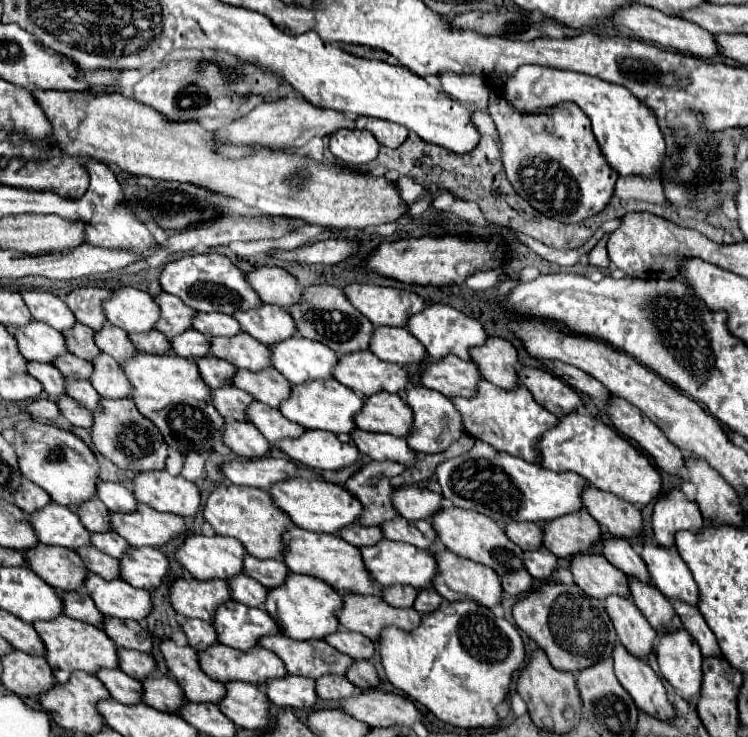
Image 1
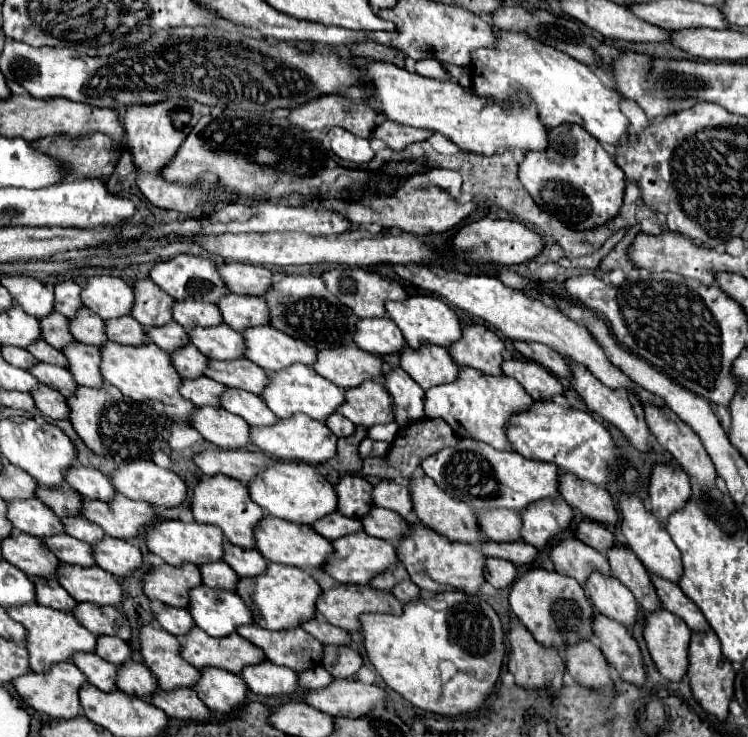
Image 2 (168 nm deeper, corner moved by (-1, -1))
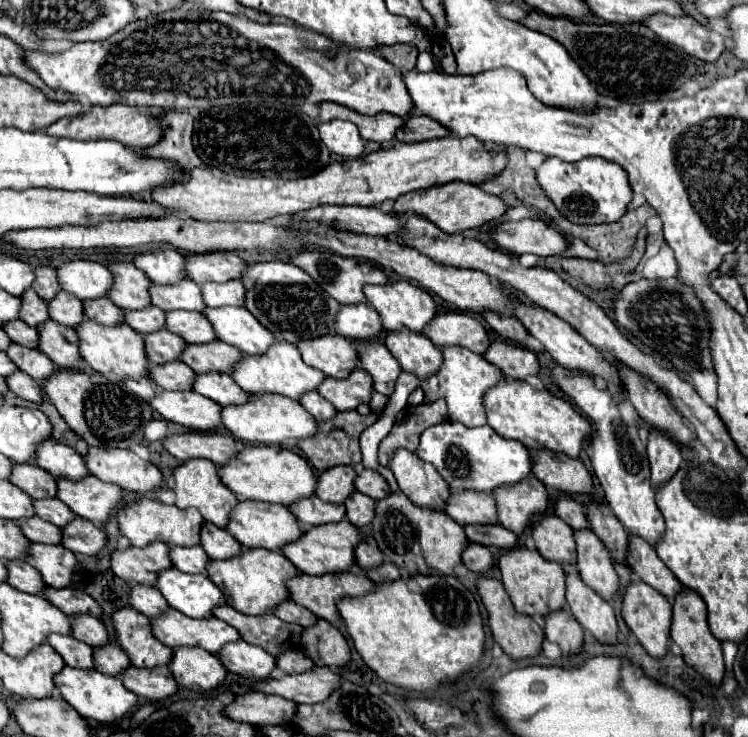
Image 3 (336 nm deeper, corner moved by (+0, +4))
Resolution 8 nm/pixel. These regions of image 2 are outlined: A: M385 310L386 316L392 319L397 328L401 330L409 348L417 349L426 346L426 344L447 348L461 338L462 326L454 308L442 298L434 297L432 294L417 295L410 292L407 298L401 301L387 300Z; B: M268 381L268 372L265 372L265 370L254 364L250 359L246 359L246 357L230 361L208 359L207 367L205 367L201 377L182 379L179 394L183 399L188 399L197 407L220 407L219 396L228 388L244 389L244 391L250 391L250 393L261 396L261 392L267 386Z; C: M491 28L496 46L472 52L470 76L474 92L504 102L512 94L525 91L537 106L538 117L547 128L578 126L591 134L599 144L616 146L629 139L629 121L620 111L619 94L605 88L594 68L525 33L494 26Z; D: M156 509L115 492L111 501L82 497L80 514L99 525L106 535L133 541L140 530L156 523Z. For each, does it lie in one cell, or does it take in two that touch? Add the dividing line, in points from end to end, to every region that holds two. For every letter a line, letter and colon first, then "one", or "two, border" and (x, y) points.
A: one
B: two, border (202, 376), (208, 376), (228, 387)
C: one
D: one

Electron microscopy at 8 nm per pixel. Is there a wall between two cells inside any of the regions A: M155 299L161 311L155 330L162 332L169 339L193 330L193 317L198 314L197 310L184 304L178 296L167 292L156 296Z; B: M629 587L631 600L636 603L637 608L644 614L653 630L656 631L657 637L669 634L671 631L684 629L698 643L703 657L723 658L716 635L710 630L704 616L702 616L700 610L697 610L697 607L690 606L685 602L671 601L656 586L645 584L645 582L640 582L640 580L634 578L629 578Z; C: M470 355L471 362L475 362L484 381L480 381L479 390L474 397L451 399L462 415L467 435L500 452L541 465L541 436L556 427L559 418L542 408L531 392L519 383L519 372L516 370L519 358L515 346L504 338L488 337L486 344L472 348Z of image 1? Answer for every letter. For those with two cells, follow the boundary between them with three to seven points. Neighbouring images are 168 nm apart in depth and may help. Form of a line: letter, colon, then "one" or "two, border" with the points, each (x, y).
A: one
B: two, border (673, 601), (672, 606), (683, 628)
C: two, border (484, 379), (504, 389), (512, 389), (519, 383)

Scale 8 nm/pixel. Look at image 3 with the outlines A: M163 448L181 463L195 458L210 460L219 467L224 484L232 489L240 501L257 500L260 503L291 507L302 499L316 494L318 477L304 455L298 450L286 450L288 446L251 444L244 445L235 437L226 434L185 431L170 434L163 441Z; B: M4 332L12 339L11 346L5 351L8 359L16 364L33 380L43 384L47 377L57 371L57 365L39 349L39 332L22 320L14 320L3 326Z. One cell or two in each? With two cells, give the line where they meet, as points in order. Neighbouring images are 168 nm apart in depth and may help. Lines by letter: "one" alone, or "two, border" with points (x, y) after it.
A: two, border (244, 445), (230, 460), (219, 467)
B: two, border (12, 343), (15, 342), (19, 345), (38, 349)

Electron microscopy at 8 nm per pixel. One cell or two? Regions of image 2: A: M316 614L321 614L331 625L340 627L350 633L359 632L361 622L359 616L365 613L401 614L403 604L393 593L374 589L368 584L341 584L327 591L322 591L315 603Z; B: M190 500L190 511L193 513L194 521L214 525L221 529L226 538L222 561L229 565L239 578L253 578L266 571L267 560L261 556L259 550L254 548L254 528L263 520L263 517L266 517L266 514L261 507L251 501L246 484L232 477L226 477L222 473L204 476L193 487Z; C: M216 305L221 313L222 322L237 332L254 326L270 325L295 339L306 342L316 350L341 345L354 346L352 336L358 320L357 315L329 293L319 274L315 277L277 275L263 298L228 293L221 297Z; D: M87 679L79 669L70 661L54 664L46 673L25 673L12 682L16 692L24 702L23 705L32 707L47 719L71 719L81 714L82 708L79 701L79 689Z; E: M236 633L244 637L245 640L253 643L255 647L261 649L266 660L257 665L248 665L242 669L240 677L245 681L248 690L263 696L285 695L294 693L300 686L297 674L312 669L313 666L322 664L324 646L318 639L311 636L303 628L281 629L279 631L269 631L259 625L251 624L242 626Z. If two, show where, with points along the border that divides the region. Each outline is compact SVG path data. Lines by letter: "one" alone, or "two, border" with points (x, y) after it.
A: one
B: two, border (226, 540), (228, 539), (244, 548), (253, 548)
C: two, border (262, 298), (267, 306), (269, 324)
D: one
E: two, border (266, 660), (292, 668), (297, 673)

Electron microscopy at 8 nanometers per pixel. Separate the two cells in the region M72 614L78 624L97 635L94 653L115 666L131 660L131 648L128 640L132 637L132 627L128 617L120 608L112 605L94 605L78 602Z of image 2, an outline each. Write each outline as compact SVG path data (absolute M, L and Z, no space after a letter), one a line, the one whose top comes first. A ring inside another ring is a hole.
M78 602L72 614L78 624L94 633L94 635L115 636L128 642L132 637L132 627L128 617L120 608L112 605L94 605L94 603Z
M99 635L97 636L97 646L94 653L112 663L115 666L125 664L125 661L131 660L131 648L124 639L115 636Z

